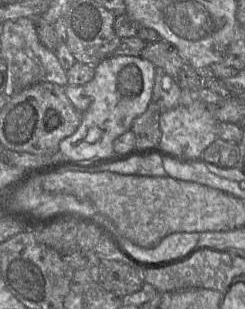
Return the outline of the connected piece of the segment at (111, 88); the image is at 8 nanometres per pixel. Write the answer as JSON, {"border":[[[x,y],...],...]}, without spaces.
{"border":[[[111,55],[96,66],[95,75],[91,81],[83,86],[86,94],[91,98],[91,105],[82,113],[81,123],[74,134],[59,143],[61,158],[70,163],[94,164],[96,162],[113,162],[122,160],[120,154],[115,154],[113,142],[123,133],[130,130],[134,119],[142,115],[152,100],[155,83],[156,67],[140,56]]]}

